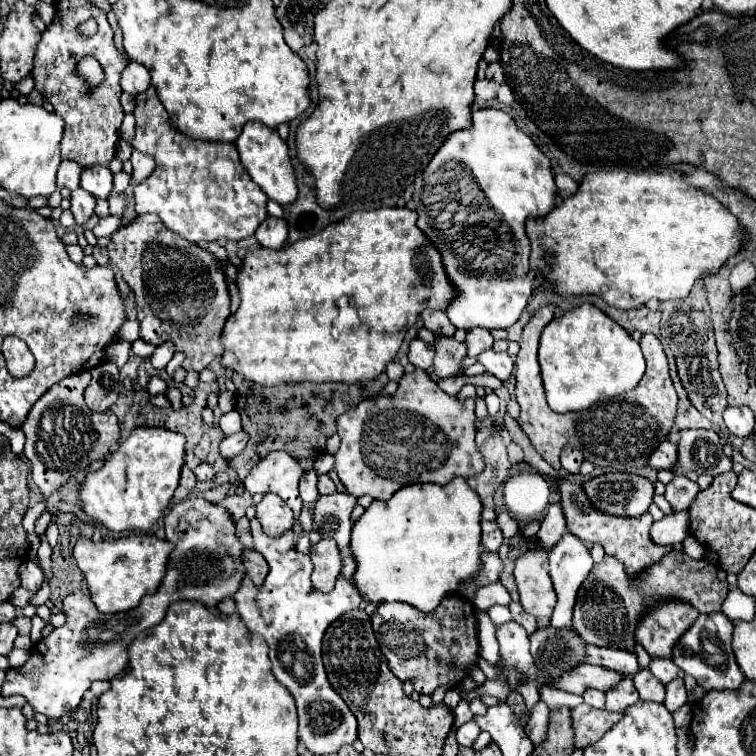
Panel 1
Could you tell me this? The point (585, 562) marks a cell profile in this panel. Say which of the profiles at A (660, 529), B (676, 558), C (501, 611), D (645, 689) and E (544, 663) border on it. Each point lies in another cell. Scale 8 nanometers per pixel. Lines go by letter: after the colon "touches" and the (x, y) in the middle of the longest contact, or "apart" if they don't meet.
A: apart
B: touches (576, 595)
C: apart
D: apart
E: touches (558, 628)

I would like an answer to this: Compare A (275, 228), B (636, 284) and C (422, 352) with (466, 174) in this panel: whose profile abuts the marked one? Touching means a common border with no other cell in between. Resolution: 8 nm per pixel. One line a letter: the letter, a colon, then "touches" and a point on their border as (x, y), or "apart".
A: apart
B: touches (529, 238)
C: apart

